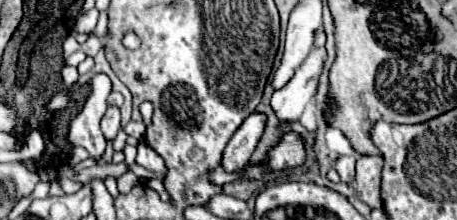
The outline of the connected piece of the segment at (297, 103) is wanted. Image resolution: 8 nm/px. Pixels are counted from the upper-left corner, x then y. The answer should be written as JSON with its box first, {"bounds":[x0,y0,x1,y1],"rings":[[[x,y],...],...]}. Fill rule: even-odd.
{"bounds":[271,28,327,122],"rings":[[[319,28],[315,30],[315,42],[311,48],[311,54],[305,58],[303,66],[295,70],[291,76],[291,82],[283,86],[283,90],[275,90],[271,98],[271,106],[277,114],[277,118],[285,122],[299,120],[307,102],[311,96],[317,92],[319,76],[323,72],[327,60],[327,50],[325,50],[325,30]]]}

